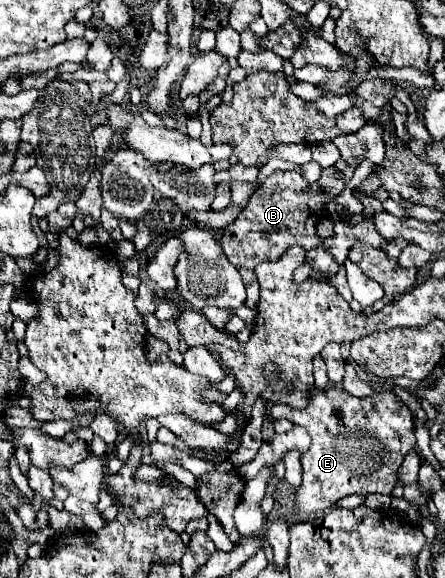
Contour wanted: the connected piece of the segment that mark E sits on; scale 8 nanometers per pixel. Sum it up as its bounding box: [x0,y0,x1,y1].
[267,386,415,516]

